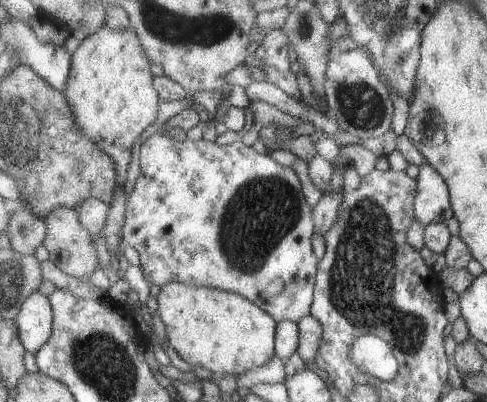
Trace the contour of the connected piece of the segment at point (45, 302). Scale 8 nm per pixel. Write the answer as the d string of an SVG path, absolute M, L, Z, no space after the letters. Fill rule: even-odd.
M40 291L29 296L16 322L20 340L35 355L51 339L55 327L55 312L50 298Z

